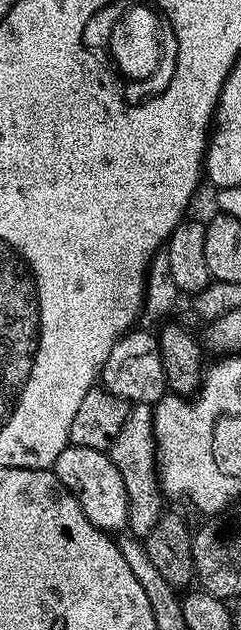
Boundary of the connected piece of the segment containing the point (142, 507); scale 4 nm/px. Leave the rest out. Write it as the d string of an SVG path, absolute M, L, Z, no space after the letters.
M134 403L128 408L126 425L114 437L110 454L114 461L114 469L122 473L122 482L126 484L128 498L127 530L143 541L158 525L161 515L165 514L165 496L160 489L160 472L156 469L156 438L152 424L153 404Z

